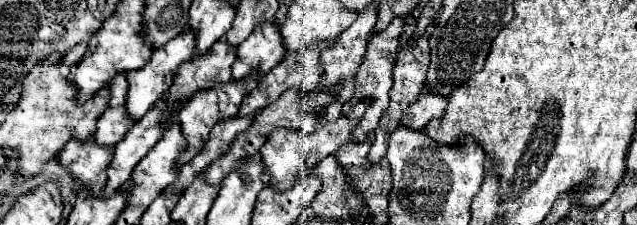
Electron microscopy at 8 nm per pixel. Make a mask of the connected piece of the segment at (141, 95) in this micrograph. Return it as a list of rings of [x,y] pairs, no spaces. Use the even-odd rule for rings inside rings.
[[[187,29],[183,33],[179,33],[173,41],[167,41],[163,47],[153,49],[151,59],[145,63],[145,69],[137,69],[137,73],[129,73],[127,81],[129,81],[129,93],[127,93],[127,113],[133,121],[141,119],[151,105],[163,97],[163,93],[169,89],[171,85],[171,75],[173,71],[179,67],[179,63],[191,59],[191,55],[195,53],[193,49],[195,45],[195,37],[193,37],[193,29]]]

